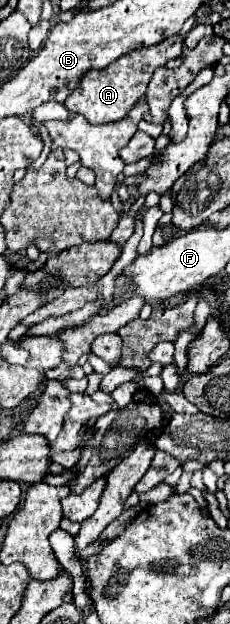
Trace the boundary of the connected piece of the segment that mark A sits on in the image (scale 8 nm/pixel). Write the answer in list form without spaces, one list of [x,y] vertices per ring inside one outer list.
[[[177,34],[171,36],[169,40],[163,40],[161,44],[139,48],[137,52],[129,52],[129,56],[121,56],[121,60],[115,60],[113,64],[109,64],[109,68],[101,72],[89,72],[89,76],[81,80],[79,88],[75,88],[71,96],[65,100],[65,108],[71,114],[83,114],[91,124],[107,124],[121,120],[127,116],[133,104],[145,96],[153,70],[165,66],[167,60],[181,56],[181,50],[183,50],[183,40]]]

